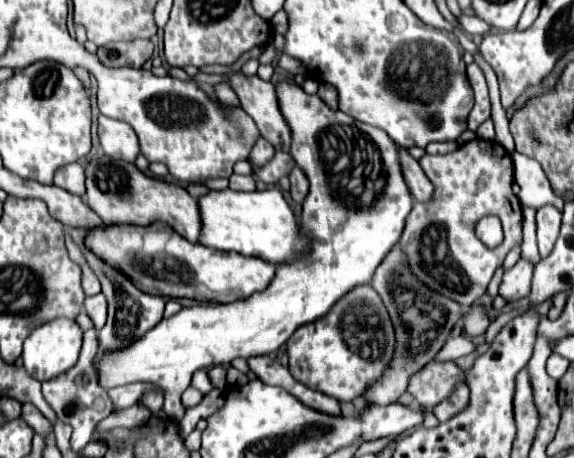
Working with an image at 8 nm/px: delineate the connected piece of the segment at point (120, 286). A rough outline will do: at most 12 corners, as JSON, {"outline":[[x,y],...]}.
{"outline":[[84,250],[108,298],[100,350],[130,346],[164,314],[164,298],[140,292],[114,266]]}

